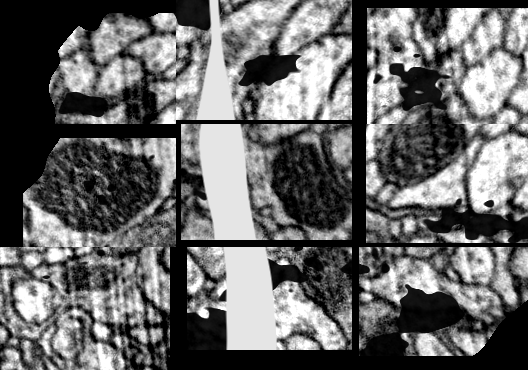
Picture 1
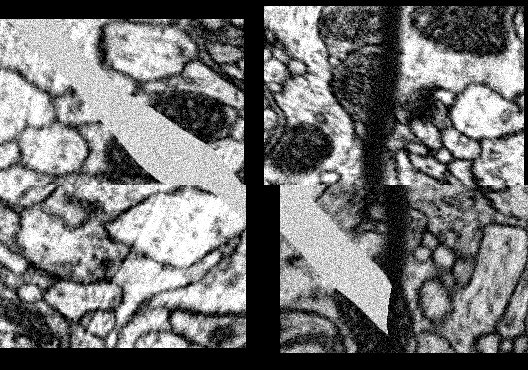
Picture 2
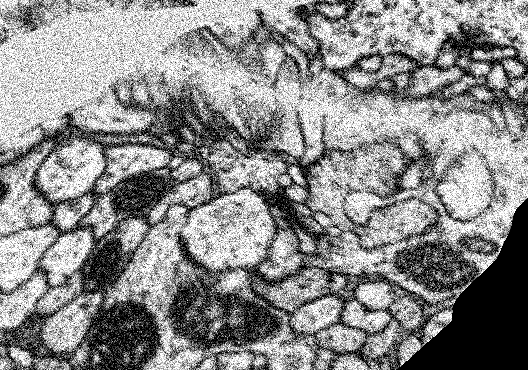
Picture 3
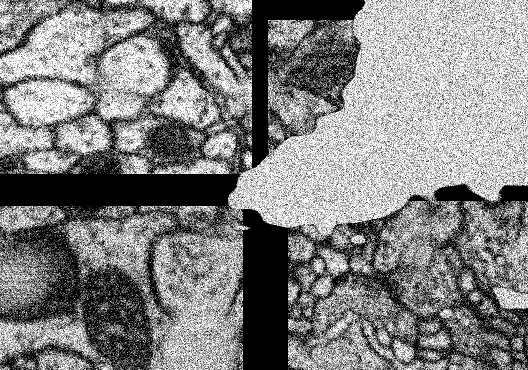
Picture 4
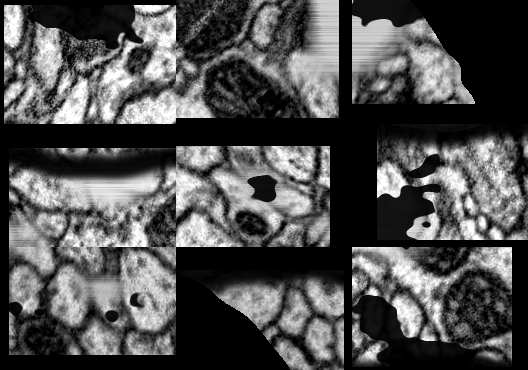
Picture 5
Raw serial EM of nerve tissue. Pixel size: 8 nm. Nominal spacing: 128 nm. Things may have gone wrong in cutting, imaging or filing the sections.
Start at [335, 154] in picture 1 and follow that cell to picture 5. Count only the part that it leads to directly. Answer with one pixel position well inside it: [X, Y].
[254, 218]

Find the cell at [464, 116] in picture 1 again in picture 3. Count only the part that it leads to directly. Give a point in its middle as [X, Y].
[137, 195]

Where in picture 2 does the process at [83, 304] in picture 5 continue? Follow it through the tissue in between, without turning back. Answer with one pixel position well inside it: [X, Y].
[62, 152]

